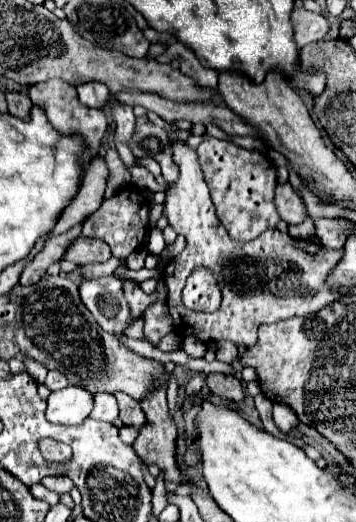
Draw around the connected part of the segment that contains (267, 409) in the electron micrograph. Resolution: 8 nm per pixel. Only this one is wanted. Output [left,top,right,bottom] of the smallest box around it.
[254,392,287,439]

